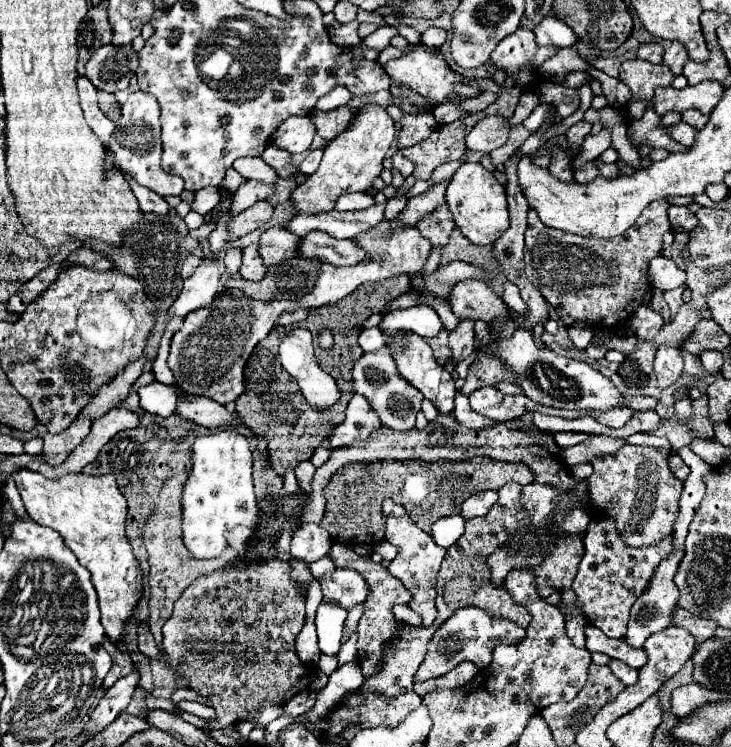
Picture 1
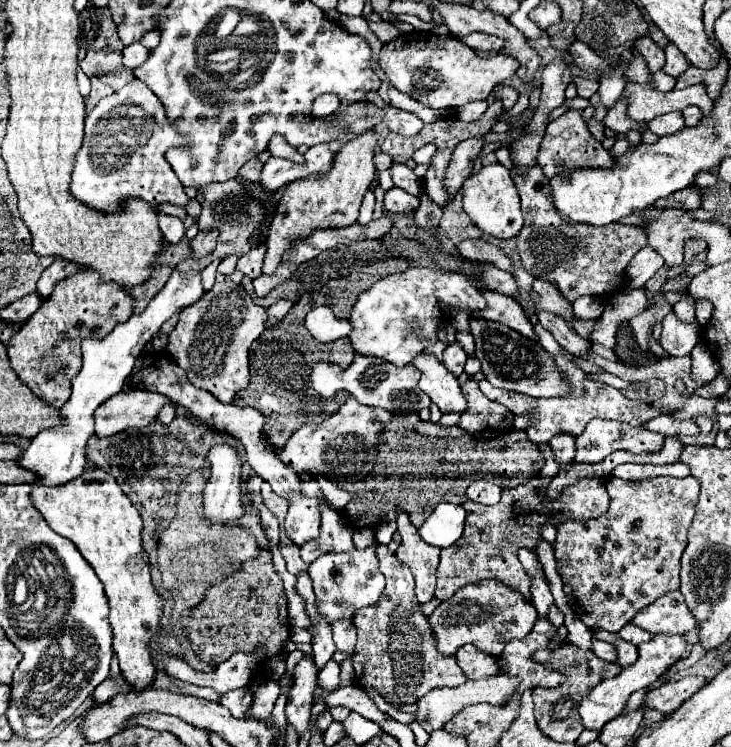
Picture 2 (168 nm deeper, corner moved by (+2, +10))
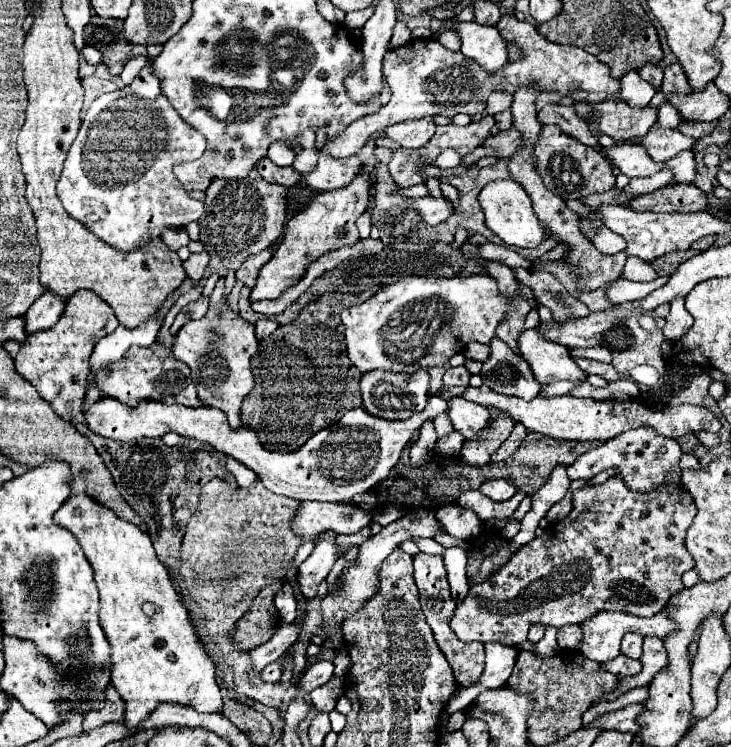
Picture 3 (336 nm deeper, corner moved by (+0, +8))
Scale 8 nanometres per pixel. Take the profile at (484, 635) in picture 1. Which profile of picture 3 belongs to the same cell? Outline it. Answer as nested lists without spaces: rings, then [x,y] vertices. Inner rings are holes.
[[[610,477],[602,485],[582,487],[574,493],[574,509],[570,515],[558,521],[558,533],[554,527],[544,529],[544,533],[526,543],[514,559],[494,575],[494,579],[472,585],[464,603],[456,607],[450,627],[458,639],[468,643],[496,641],[516,647],[526,641],[532,623],[564,627],[570,623],[582,623],[606,609],[626,611],[638,617],[656,615],[670,595],[684,589],[682,575],[694,567],[694,559],[684,545],[694,515],[696,507],[694,501],[690,501],[690,493],[676,485],[664,485],[660,491],[648,495],[630,491],[616,477]]]

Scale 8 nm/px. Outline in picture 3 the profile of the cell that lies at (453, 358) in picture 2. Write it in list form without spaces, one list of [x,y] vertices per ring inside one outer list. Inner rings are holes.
[[[450,367],[446,373],[444,373],[444,379],[442,379],[442,389],[450,389],[450,387],[468,387],[468,381],[470,381],[470,373],[466,367]]]

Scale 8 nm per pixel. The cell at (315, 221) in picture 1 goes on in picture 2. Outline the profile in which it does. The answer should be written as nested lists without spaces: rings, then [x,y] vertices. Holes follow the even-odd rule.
[[[392,187],[384,193],[382,211],[386,211],[386,213],[400,213],[402,211],[404,215],[412,215],[414,209],[418,209],[418,197],[412,197],[404,189]]]

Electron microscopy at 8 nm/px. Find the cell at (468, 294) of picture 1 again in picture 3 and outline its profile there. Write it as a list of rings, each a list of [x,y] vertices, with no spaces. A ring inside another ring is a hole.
[[[536,329],[522,331],[518,337],[518,345],[522,355],[528,359],[534,377],[540,383],[550,383],[558,379],[566,381],[586,381],[586,373],[576,365],[576,361],[568,355],[566,347],[558,343],[550,343],[538,335]]]

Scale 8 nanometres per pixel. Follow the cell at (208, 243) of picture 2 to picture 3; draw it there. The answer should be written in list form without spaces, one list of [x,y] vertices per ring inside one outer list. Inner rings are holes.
[[[198,253],[198,255],[190,255],[190,259],[184,263],[184,271],[188,275],[188,279],[192,279],[192,283],[196,285],[202,275],[204,275],[204,269],[208,265],[208,253]]]

